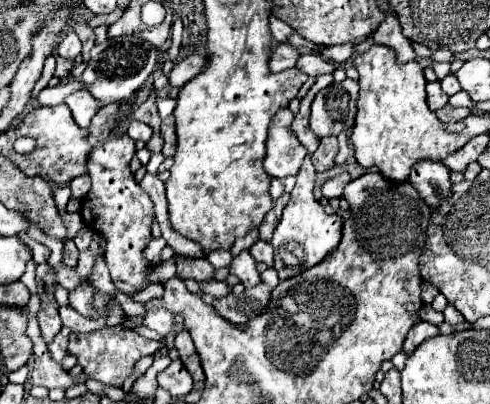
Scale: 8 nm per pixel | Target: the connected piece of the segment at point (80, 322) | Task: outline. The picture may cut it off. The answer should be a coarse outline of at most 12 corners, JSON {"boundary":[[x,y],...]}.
{"boundary":[[70,305],[60,307],[62,325],[70,331],[94,331],[106,327],[107,315],[98,319],[80,315]]}

